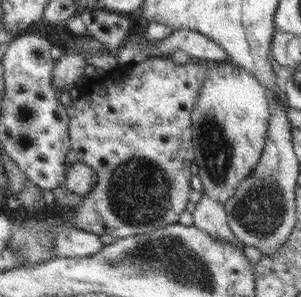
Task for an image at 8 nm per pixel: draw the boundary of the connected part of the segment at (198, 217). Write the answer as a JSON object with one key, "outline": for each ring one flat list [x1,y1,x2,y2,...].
{"outline":[[203,194,193,212,193,225,206,232,213,240,224,240,235,246,242,246,242,242,230,229,226,208,220,202]]}

